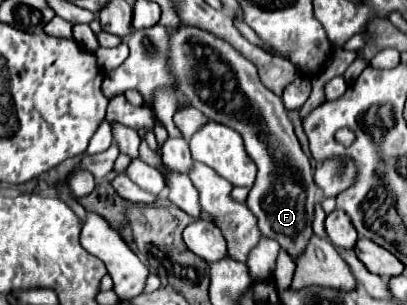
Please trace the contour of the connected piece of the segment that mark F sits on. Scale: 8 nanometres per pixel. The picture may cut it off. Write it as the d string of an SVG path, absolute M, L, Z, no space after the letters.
M179 25L177 31L171 33L171 67L175 67L175 75L179 75L179 91L187 95L189 103L193 107L199 107L203 115L207 115L211 121L223 123L243 137L243 145L251 161L257 165L257 179L247 195L245 205L251 213L255 213L261 237L275 239L291 259L297 259L299 253L307 247L309 239L313 237L313 209L315 201L319 199L319 189L313 181L313 169L309 163L309 157L301 151L301 145L295 137L293 123L287 117L287 111L283 107L283 101L267 91L267 87L261 83L255 65L239 55L231 47L231 43L219 39L217 35L209 35L209 31L191 27L191 25Z

